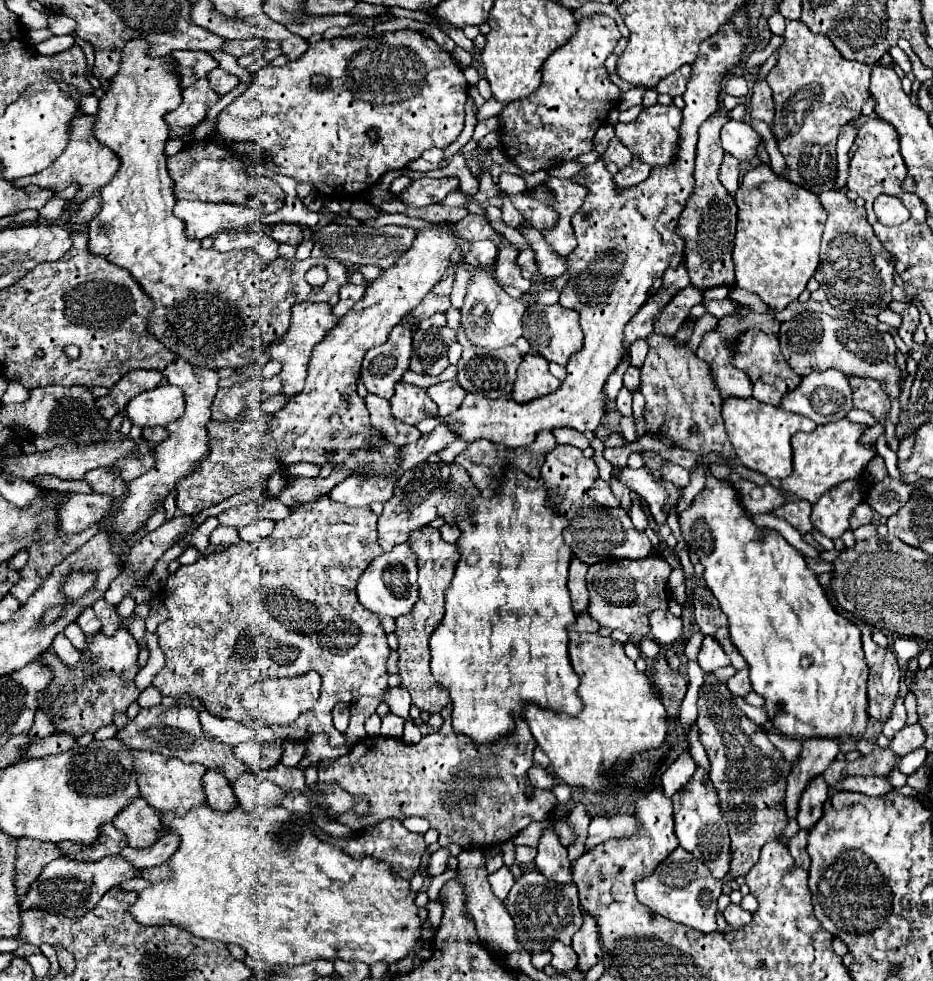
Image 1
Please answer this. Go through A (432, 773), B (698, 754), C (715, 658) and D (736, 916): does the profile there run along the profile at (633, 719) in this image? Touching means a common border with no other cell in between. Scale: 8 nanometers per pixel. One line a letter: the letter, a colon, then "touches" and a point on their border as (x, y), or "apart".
A: touches (529, 730)
B: apart
C: apart
D: apart

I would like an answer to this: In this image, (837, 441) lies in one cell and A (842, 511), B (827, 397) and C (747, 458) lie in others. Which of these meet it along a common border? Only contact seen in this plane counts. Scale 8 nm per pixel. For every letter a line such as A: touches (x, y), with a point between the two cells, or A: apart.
A: touches (835, 485)
B: touches (831, 421)
C: touches (792, 449)

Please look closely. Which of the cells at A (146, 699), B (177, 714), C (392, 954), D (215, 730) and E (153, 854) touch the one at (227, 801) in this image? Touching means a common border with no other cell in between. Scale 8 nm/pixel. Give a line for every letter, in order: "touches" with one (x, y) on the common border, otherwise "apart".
A: apart
B: touches (221, 773)
C: touches (219, 810)
D: apart
E: apart

